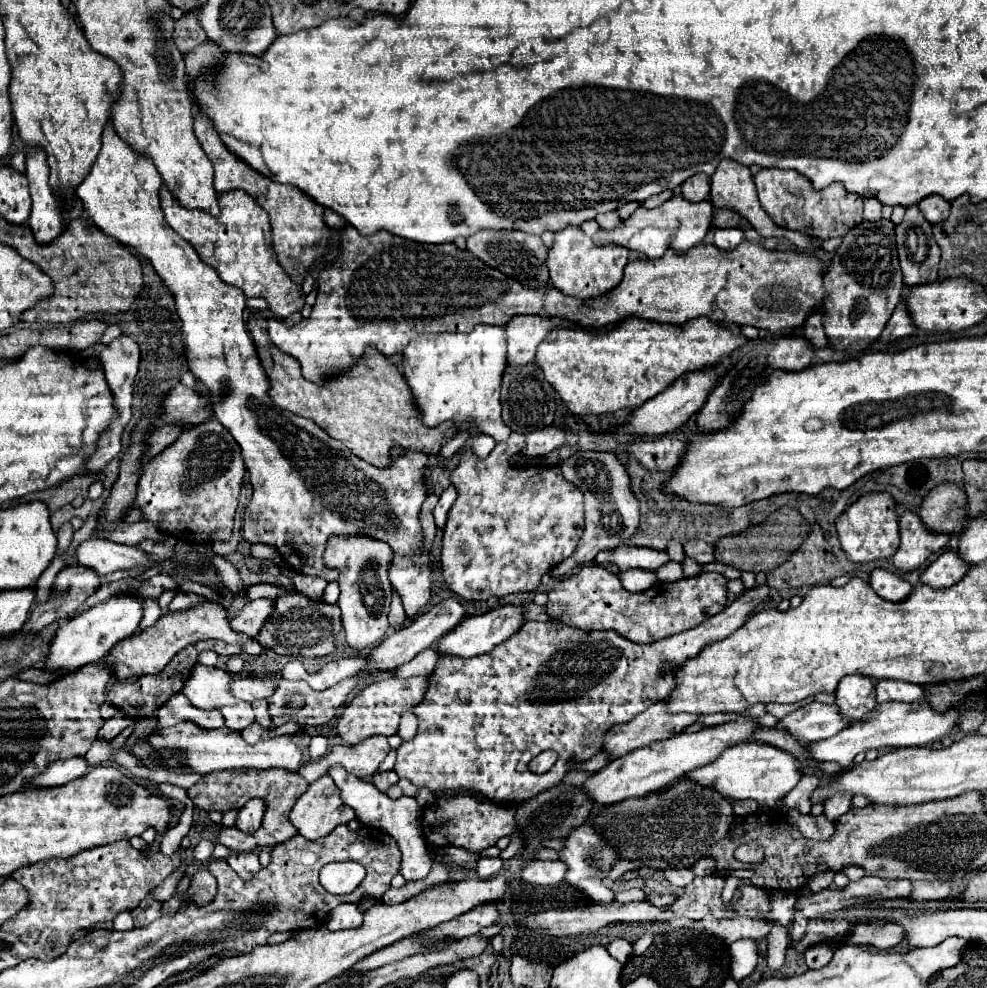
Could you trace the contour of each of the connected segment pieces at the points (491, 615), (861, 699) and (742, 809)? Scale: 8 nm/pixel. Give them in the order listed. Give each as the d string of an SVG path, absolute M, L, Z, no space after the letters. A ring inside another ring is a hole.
M504 605L504 607L500 607L496 611L488 611L484 615L466 617L448 635L444 635L444 637L438 639L436 653L440 653L440 655L452 655L452 657L464 657L464 659L470 659L470 657L476 657L476 655L484 655L494 645L500 645L500 641L506 641L522 623L524 623L522 607L514 607L514 605Z
M848 675L844 681L840 681L836 689L836 701L834 701L850 721L860 721L864 713L868 713L874 705L874 679L862 677L862 675Z
M751 799L737 800L734 802L734 813L736 816L747 817L758 811L758 804Z

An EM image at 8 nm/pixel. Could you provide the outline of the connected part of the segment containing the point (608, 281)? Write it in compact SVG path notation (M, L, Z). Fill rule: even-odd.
M564 227L554 233L554 243L548 249L546 267L550 281L566 295L590 299L608 293L622 281L622 271L628 263L628 249L622 245L596 245L580 227Z

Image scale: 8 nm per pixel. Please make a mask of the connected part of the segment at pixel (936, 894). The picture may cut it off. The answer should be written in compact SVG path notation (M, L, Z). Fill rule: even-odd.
M916 881L910 897L916 901L946 899L946 897L950 897L950 893L952 893L952 887L946 881Z

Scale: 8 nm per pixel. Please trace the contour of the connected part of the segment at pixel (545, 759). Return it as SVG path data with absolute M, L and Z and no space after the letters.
M544 751L540 753L536 759L530 761L530 769L532 771L538 771L538 773L546 773L554 763L556 763L556 753L554 751Z

